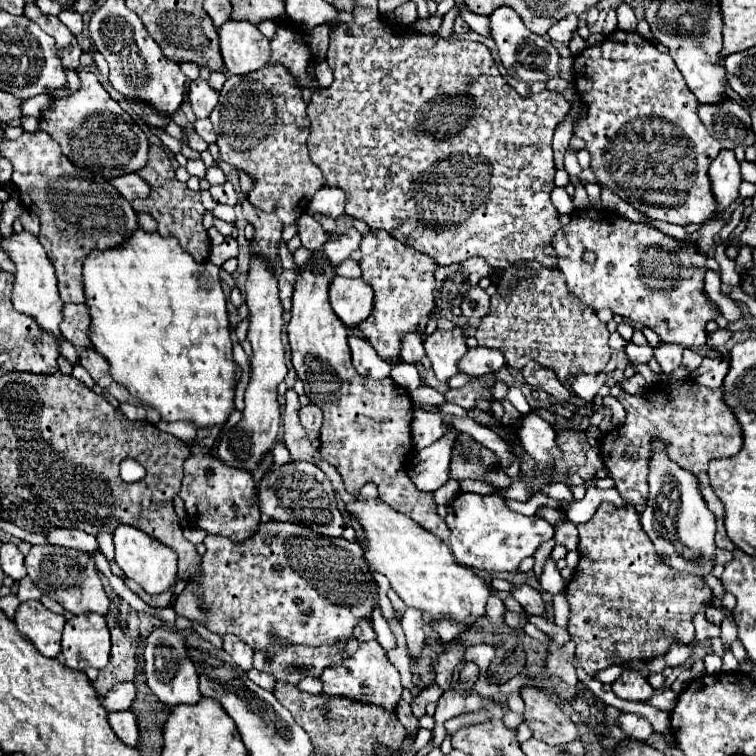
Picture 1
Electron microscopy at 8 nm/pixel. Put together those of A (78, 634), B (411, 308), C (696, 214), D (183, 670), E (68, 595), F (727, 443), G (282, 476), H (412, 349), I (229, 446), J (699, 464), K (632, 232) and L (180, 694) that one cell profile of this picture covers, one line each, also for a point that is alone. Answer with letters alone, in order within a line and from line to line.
A
B
C
D L
E
F J
G
H
I
K

